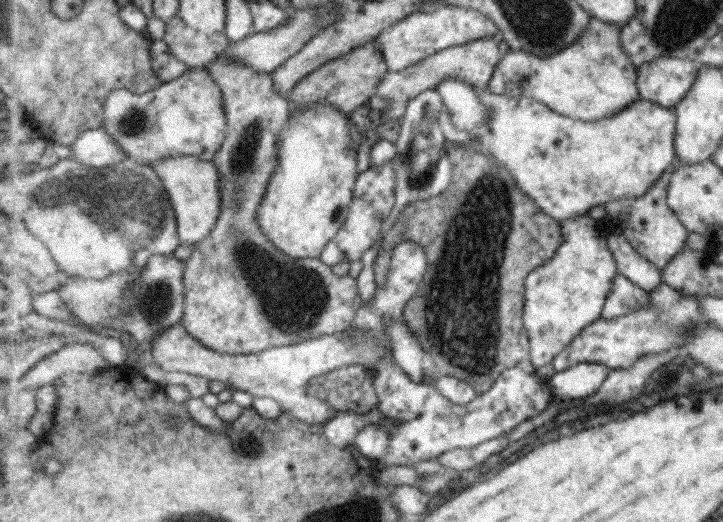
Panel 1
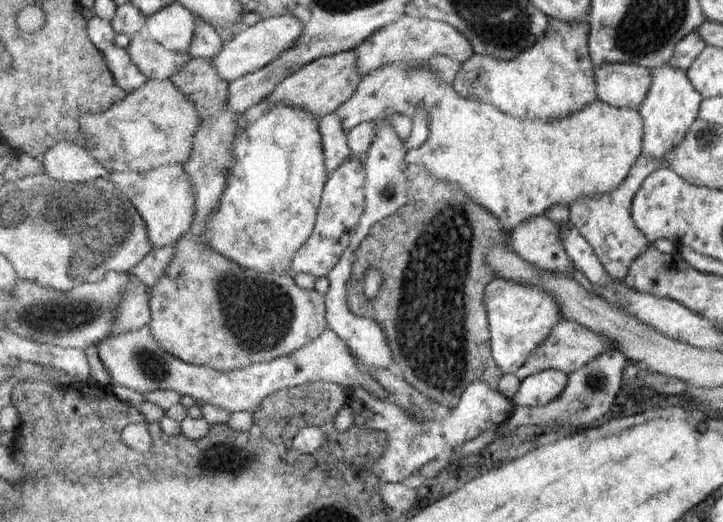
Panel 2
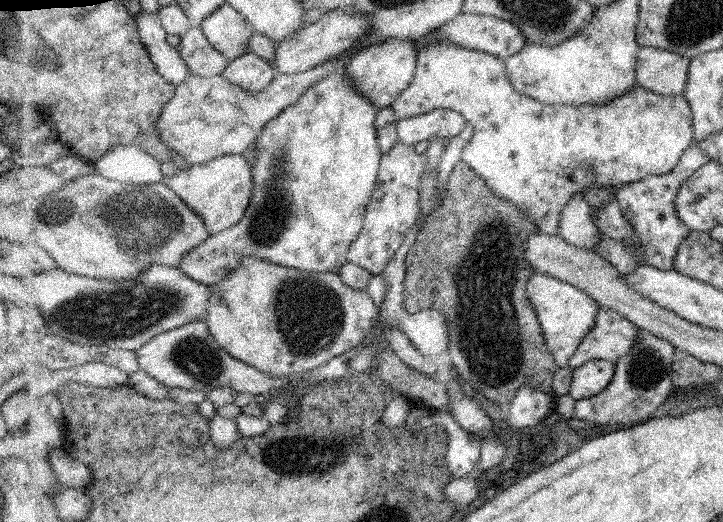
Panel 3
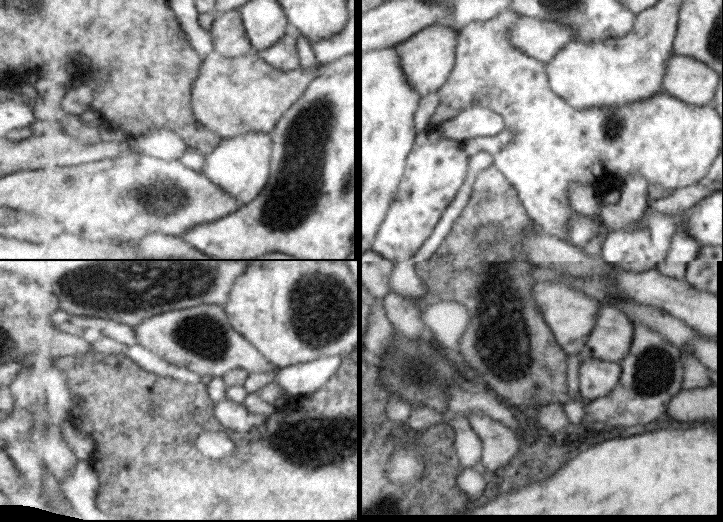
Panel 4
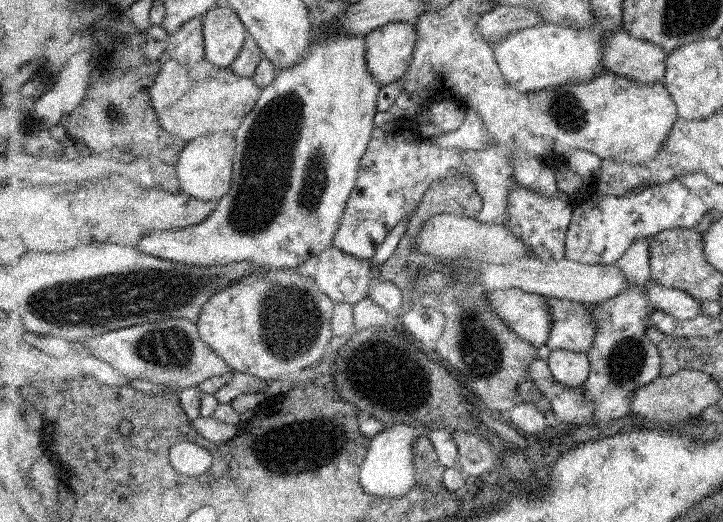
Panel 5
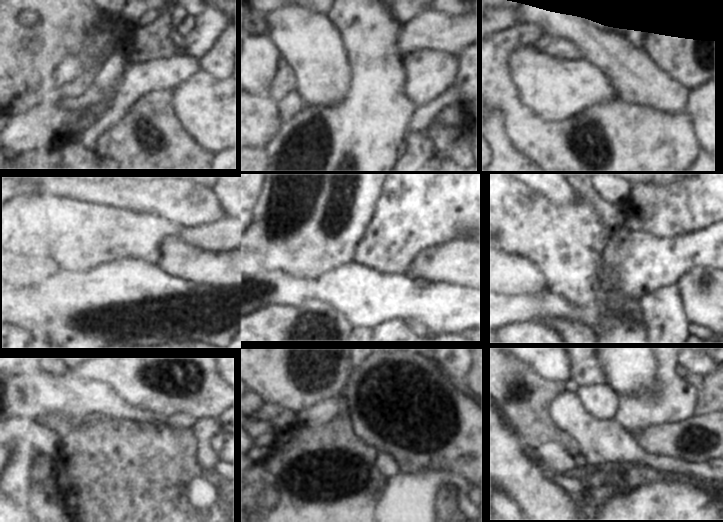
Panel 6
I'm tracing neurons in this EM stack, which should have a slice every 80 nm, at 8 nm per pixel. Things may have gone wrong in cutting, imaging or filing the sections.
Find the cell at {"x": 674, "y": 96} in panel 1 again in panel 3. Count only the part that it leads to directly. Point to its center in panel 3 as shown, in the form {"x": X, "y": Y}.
{"x": 664, "y": 73}

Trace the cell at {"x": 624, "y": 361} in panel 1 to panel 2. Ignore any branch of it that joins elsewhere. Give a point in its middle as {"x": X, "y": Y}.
{"x": 571, "y": 347}

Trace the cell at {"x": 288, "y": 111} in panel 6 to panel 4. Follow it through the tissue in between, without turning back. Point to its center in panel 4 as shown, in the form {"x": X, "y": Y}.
{"x": 316, "y": 6}

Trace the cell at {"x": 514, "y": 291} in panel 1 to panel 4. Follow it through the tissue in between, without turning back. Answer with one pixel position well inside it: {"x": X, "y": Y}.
{"x": 509, "y": 345}

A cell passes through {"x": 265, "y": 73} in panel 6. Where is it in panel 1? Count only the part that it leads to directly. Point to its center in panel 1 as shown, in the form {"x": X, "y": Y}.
{"x": 205, "y": 10}

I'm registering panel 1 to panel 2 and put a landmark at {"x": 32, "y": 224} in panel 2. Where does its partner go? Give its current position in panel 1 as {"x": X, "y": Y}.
{"x": 67, "y": 210}

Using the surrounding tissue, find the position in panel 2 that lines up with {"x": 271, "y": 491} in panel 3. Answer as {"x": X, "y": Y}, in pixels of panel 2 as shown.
{"x": 217, "y": 495}

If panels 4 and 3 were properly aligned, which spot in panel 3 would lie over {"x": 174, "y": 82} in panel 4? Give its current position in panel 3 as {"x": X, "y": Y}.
{"x": 146, "y": 105}

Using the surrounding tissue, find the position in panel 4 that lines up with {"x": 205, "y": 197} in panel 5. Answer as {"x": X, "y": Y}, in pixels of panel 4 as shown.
{"x": 240, "y": 188}

